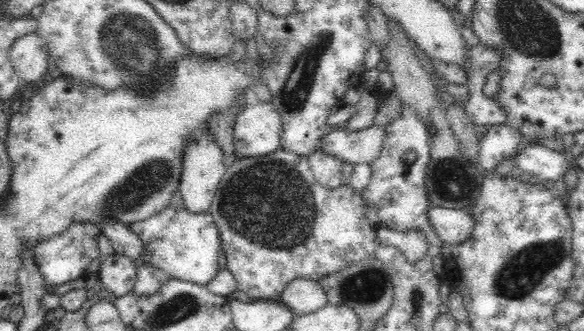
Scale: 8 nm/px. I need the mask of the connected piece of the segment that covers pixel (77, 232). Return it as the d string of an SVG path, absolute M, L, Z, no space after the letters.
M73 221L65 232L40 240L34 246L35 261L45 286L65 284L77 278L84 278L89 264L102 256L97 247L98 236L102 233L101 226L91 221Z

